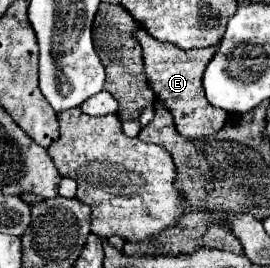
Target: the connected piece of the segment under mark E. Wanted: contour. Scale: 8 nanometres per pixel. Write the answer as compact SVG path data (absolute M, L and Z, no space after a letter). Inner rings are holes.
M140 28L134 36L136 36L136 40L138 40L140 46L142 46L144 74L146 74L146 78L148 78L148 84L150 84L150 88L154 90L156 98L166 106L166 110L170 110L170 114L172 114L172 118L174 118L176 132L178 132L180 136L184 136L184 138L190 138L190 140L216 134L216 132L226 124L226 112L222 112L222 110L218 110L218 108L214 108L214 106L210 106L210 104L206 102L206 96L202 94L202 80L200 80L200 78L202 78L202 70L206 68L206 62L210 62L212 54L214 54L214 50L216 50L218 46L200 48L200 50L198 50L198 48L180 50L180 48L176 48L176 46L170 46L168 42L164 44L164 42L158 42L156 38L150 38L150 34L146 34L146 30L142 30L142 28Z

